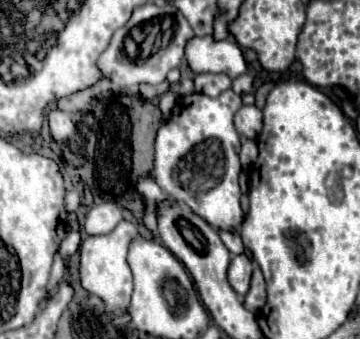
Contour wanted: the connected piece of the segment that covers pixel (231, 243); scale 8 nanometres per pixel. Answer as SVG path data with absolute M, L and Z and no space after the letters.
M220 231L220 239L224 241L224 245L228 247L228 251L232 255L242 255L244 253L244 245L242 245L242 237L238 231Z

